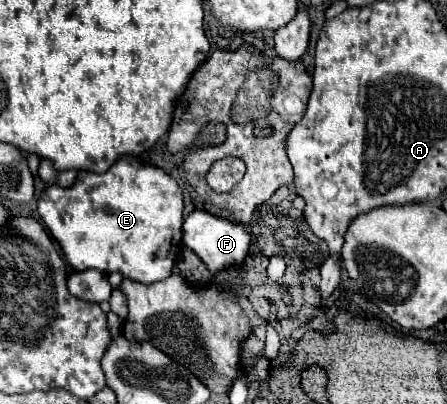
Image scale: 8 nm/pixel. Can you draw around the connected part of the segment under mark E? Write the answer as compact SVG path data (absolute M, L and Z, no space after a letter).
M123 155L105 173L81 171L71 187L49 185L37 199L37 211L51 235L61 245L67 263L75 271L97 269L105 275L121 271L127 279L139 283L163 281L171 275L177 255L181 253L181 223L183 223L183 195L177 181L161 167L143 165L133 155Z

